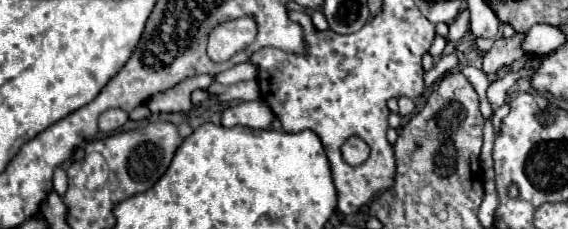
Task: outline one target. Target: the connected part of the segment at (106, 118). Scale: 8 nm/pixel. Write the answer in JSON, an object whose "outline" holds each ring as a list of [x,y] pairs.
{"outline":[[[109,109],[99,117],[99,131],[101,133],[113,133],[119,131],[127,123],[127,113],[121,109]]]}

